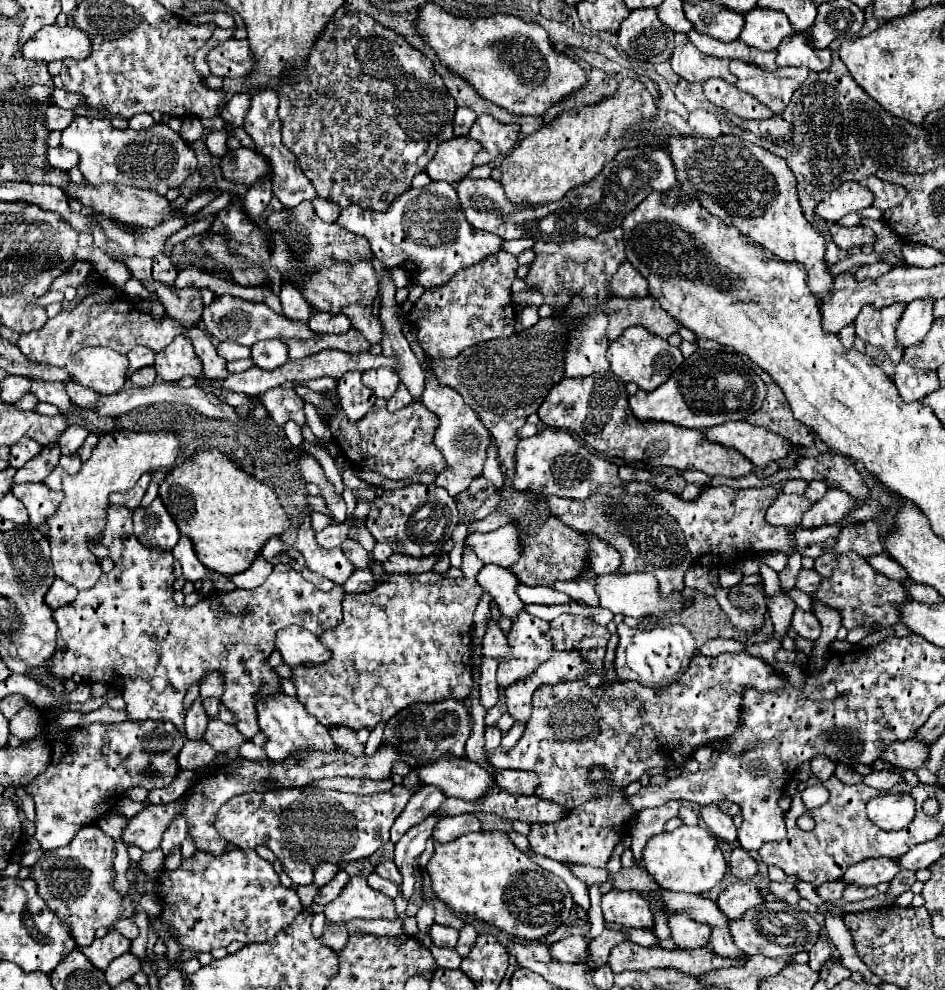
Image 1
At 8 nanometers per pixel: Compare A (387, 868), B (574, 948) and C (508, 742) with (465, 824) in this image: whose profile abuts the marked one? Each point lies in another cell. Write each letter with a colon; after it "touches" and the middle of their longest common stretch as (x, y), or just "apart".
A: apart
B: apart
C: apart

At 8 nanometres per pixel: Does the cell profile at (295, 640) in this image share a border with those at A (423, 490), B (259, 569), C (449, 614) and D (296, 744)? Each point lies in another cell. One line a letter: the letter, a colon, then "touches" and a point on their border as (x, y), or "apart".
A: apart
B: apart
C: touches (321, 663)
D: apart

